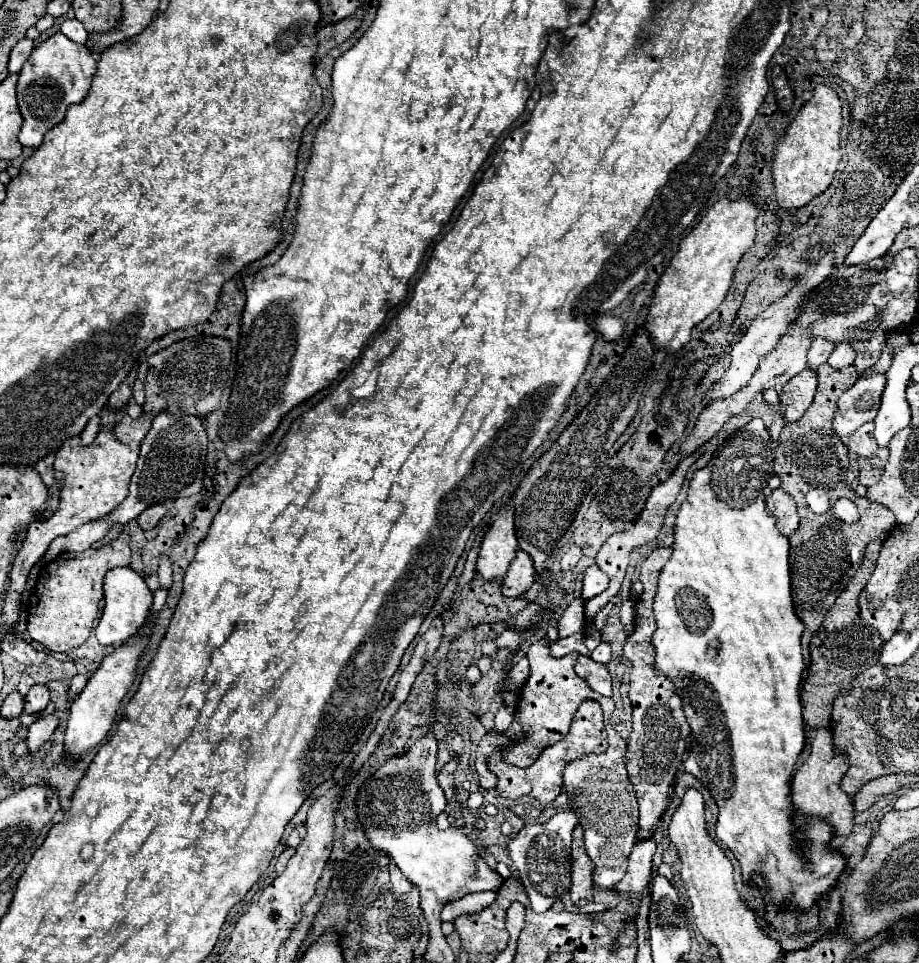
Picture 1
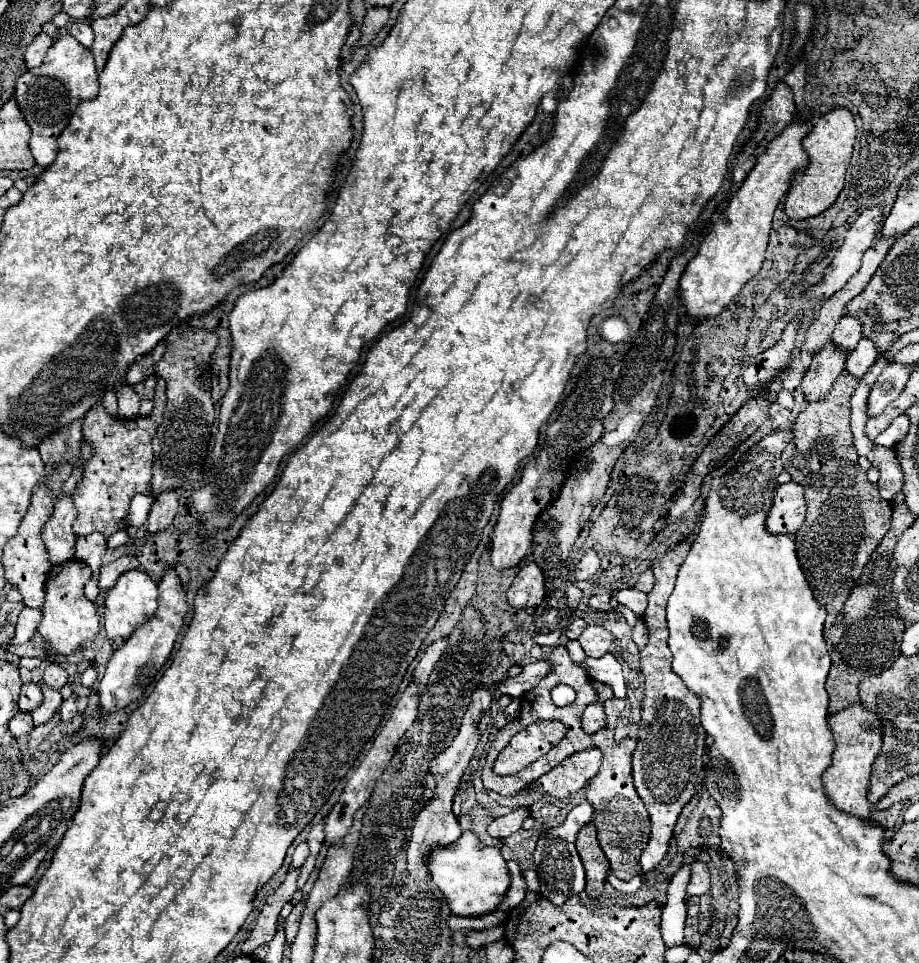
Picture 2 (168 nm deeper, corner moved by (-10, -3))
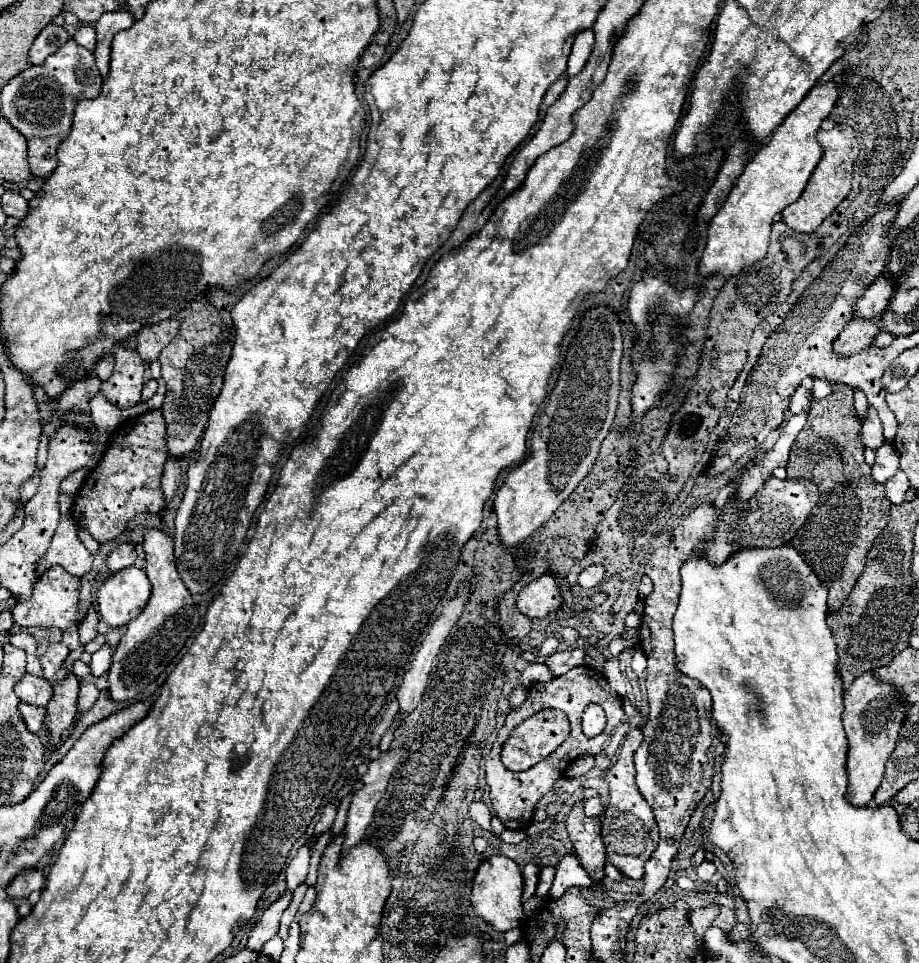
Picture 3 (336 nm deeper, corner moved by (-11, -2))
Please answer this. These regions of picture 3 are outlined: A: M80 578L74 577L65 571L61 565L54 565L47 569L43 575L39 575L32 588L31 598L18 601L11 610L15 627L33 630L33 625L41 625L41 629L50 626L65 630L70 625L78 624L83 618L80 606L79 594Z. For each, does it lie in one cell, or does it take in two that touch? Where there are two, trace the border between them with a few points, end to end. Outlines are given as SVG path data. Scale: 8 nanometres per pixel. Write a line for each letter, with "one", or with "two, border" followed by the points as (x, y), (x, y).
A: one

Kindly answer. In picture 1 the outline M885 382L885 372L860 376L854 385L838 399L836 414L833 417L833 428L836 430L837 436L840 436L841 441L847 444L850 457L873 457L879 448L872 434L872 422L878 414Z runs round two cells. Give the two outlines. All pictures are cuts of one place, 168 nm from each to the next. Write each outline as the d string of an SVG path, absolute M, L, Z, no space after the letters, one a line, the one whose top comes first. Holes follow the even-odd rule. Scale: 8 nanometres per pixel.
M885 372L860 376L854 385L838 399L833 428L844 444L856 429L873 422L878 414L885 389Z
M867 422L851 434L847 444L850 457L873 457L877 452L879 445L873 437L872 427L872 423Z

